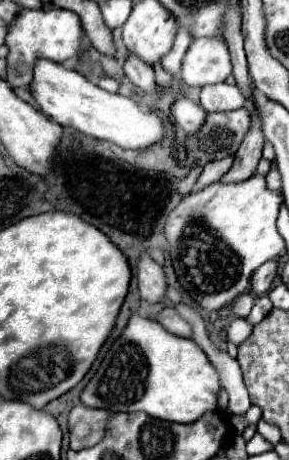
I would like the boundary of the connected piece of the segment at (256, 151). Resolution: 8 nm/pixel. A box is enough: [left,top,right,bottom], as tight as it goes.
[221,101,265,183]

